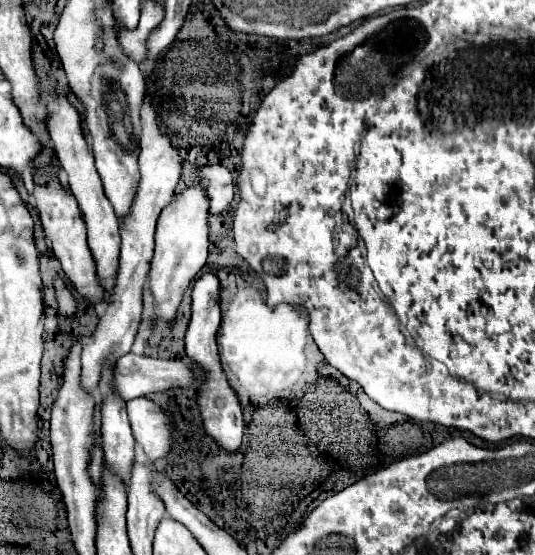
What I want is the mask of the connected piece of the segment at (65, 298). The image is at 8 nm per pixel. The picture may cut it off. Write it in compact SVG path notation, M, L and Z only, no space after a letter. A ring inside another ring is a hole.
M56 279L56 281L54 281L54 287L56 287L56 295L58 295L58 311L60 311L62 315L72 317L74 311L76 311L76 301L74 301L74 297L70 295L70 291L66 289L66 283L60 281L60 279Z

